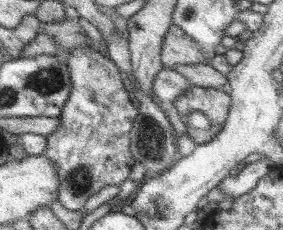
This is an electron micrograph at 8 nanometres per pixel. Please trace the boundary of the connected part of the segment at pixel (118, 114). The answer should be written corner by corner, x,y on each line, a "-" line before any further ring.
84,45
70,53
66,66
70,71
72,88
69,99
65,102
62,113
59,115
62,125
58,131
46,138
44,153
57,168
57,176
59,176
57,200
65,209
75,212
81,210
83,204
103,188
120,186
125,179
128,179
135,162
130,150
130,132
133,130
138,110
133,106
123,86
118,67
109,58
105,58
91,47

